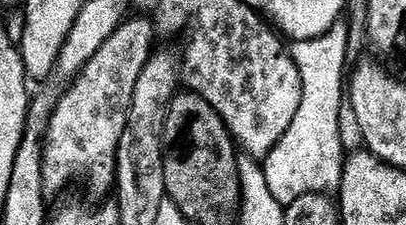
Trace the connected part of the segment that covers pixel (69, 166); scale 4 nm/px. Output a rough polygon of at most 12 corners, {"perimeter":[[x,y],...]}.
{"perimeter":[[126,18],[45,122],[43,191],[110,194],[152,18]]}

